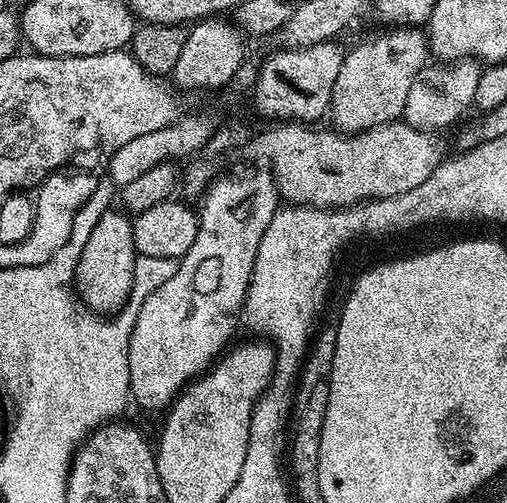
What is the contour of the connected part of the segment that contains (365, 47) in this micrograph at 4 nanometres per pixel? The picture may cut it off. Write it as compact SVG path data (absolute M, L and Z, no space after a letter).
M387 26L360 44L346 49L337 82L333 82L333 98L329 120L343 134L368 132L402 117L413 80L429 64L429 41L419 26Z

